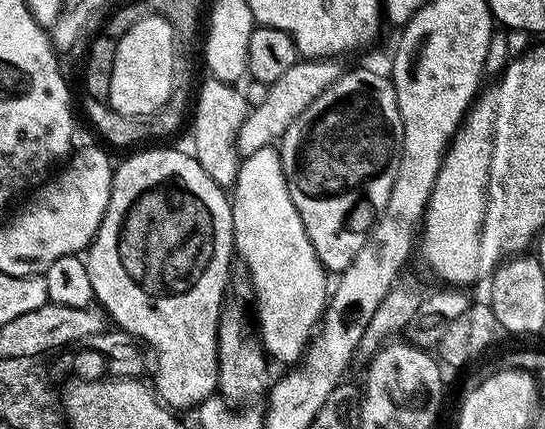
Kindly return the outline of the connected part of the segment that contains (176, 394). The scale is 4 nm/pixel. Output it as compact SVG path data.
M145 149L142 153L133 153L122 165L118 164L113 170L111 183L111 199L107 203L107 211L99 223L99 231L93 237L84 258L87 275L91 275L91 287L96 304L104 309L108 320L116 328L122 329L137 338L142 345L151 350L151 357L157 360L157 366L152 366L152 388L158 397L174 411L200 406L202 401L217 393L217 328L221 318L221 306L227 300L227 286L229 281L229 268L235 265L235 250L233 247L233 206L226 190L216 185L203 171L192 152L180 153L177 149Z

